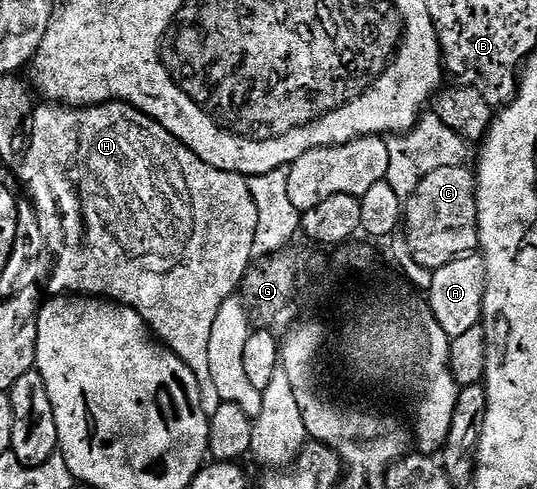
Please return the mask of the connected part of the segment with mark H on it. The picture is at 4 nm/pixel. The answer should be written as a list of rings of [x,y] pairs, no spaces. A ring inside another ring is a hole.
[[[109,101],[103,105],[85,107],[67,107],[57,103],[39,104],[34,111],[30,146],[26,157],[20,163],[21,169],[22,177],[26,180],[26,189],[30,192],[28,200],[40,219],[40,231],[44,231],[46,248],[52,258],[48,276],[44,281],[44,285],[51,289],[49,292],[54,295],[100,297],[135,309],[150,326],[155,338],[166,348],[171,349],[192,371],[192,375],[196,375],[202,392],[200,403],[204,403],[204,415],[208,418],[216,415],[216,407],[220,407],[223,401],[216,391],[208,363],[208,343],[212,340],[212,327],[216,323],[220,307],[224,307],[226,300],[239,292],[244,275],[255,260],[253,243],[256,236],[257,209],[249,191],[247,178],[241,173],[220,171],[204,163],[204,159],[197,157],[184,142],[173,137],[161,123],[153,121],[147,113],[142,113],[136,107],[126,105],[122,101]]]

